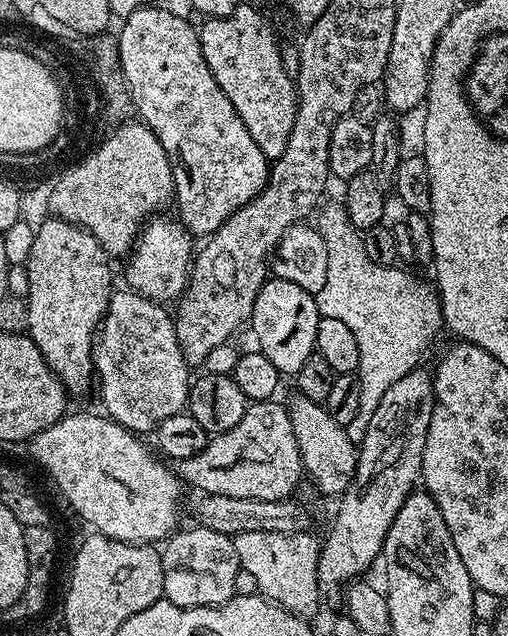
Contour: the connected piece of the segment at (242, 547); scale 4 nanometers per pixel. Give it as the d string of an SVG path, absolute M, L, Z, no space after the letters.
M243 532L233 537L239 568L257 578L259 593L298 617L311 619L321 606L319 539L309 533Z

